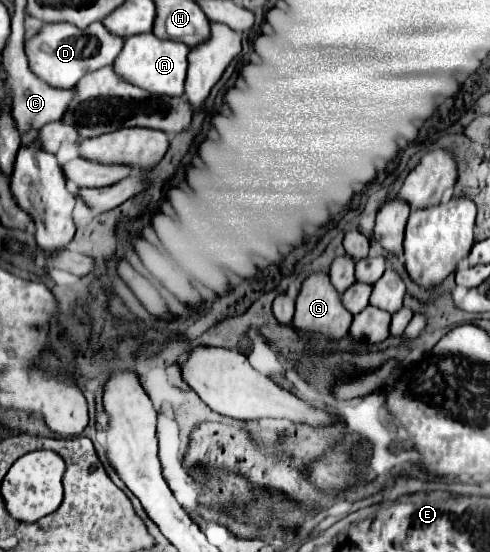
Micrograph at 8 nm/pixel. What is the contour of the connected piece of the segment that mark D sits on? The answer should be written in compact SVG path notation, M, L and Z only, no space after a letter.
M93 22L87 30L79 30L71 24L51 24L43 26L41 34L25 42L25 52L29 58L31 70L55 88L73 88L85 74L95 72L103 66L113 64L117 54L123 48L123 38L111 34L101 22Z

